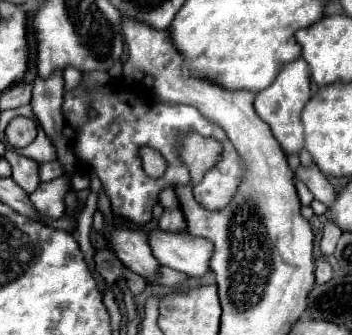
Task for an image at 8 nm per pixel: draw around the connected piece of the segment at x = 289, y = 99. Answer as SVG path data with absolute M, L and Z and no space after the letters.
M303 59L283 65L283 69L277 75L277 79L273 81L273 85L259 91L255 97L257 115L271 127L271 133L279 141L285 155L299 155L301 149L305 147L301 111L309 99L311 99L311 79L309 79L309 67Z

